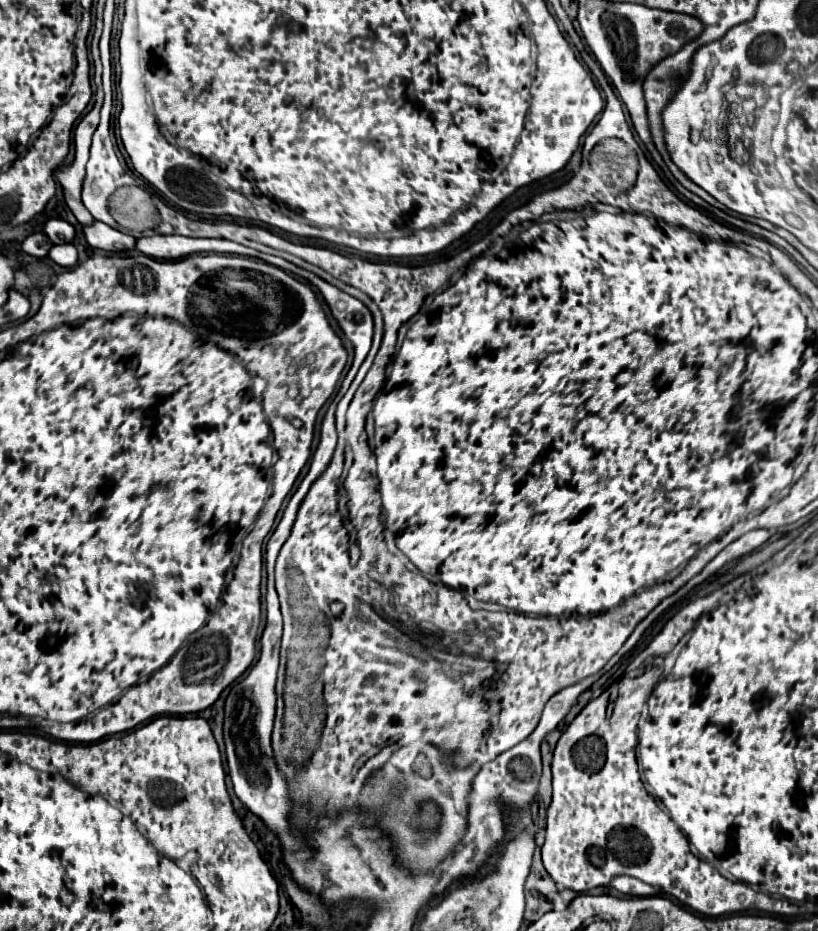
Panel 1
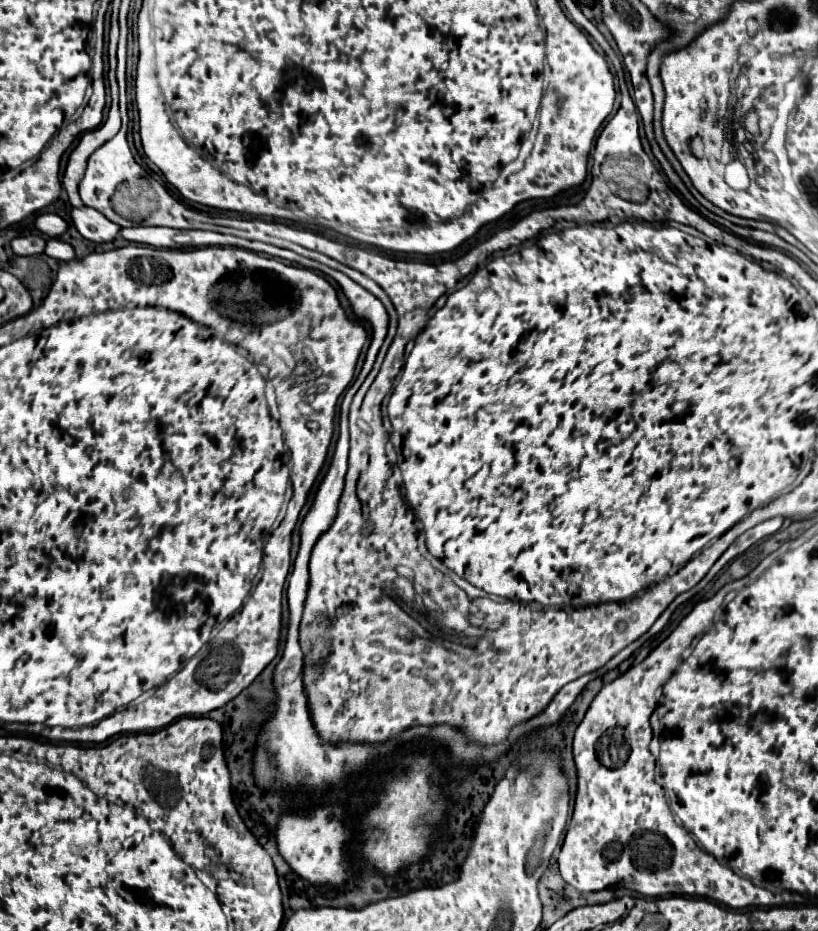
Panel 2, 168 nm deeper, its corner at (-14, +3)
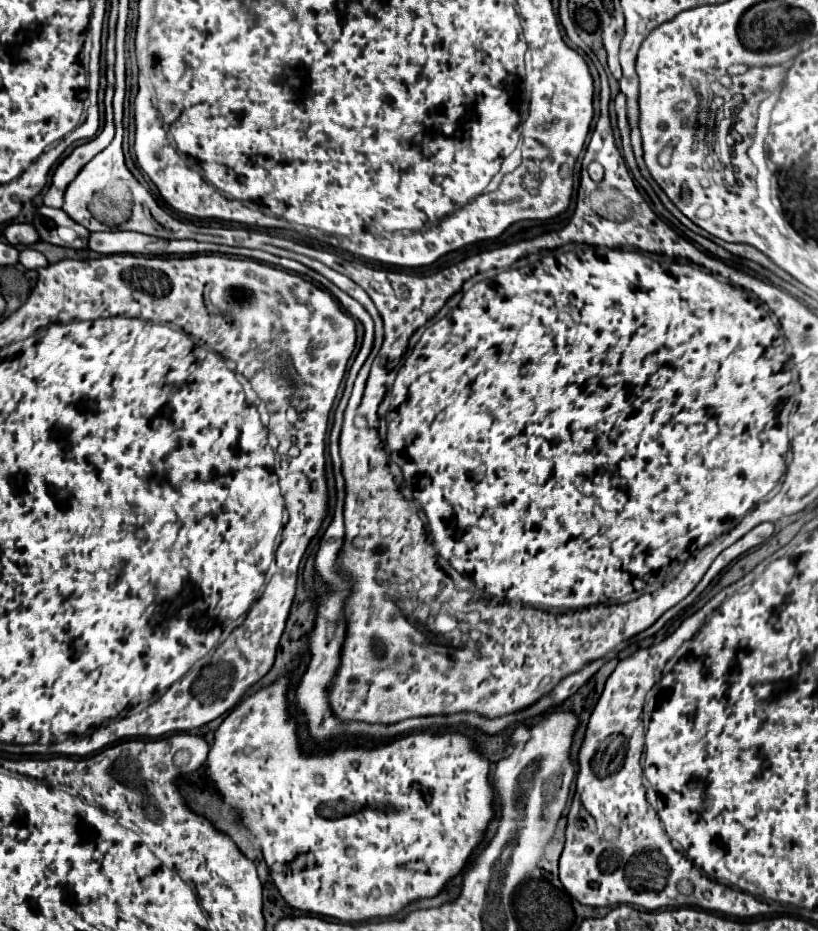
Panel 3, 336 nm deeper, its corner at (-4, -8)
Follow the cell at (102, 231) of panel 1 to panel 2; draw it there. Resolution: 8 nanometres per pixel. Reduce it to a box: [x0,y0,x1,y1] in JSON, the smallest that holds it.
[70,207,120,243]

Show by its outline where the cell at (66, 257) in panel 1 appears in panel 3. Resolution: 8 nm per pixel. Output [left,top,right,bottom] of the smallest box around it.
[20,248,48,270]

